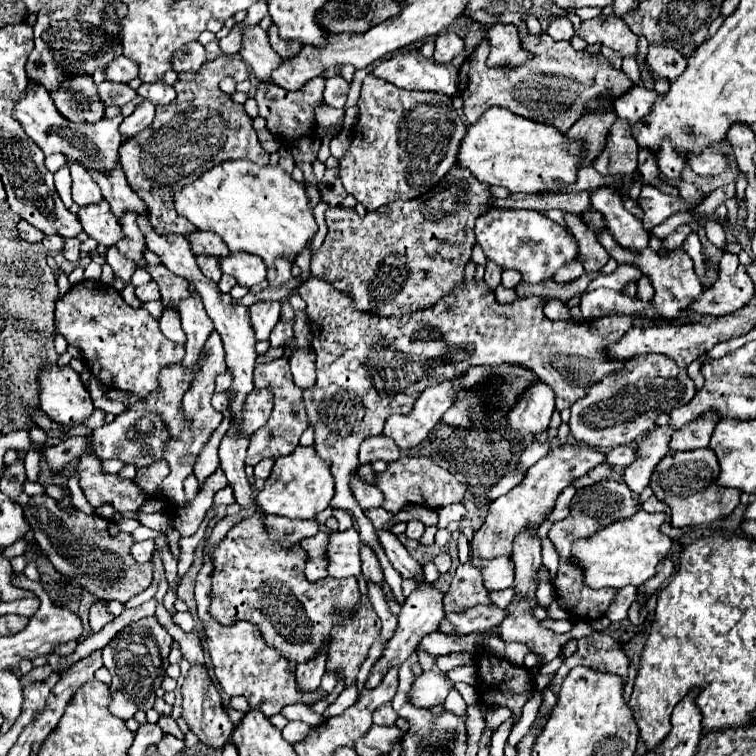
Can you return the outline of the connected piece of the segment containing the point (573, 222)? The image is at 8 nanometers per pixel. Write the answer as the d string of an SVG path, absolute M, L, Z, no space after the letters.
M563 213L565 217L565 225L571 229L571 233L577 237L579 241L579 259L585 267L585 271L599 271L607 261L609 261L609 253L599 245L597 237L593 235L593 231L581 221L579 215L575 213Z

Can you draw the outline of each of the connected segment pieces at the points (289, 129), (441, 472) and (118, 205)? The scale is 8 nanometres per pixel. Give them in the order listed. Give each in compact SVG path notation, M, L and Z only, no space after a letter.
M323 77L321 79L311 79L299 91L285 91L279 85L273 85L273 83L259 83L257 93L255 93L255 101L259 105L259 115L267 121L267 129L275 137L279 137L285 145L291 145L297 139L309 137L317 127L315 107L319 107L323 103L323 87L325 87Z
M399 457L397 461L389 463L385 473L379 473L377 487L385 495L385 503L381 507L391 511L391 513L401 511L407 503L425 505L431 509L451 505L451 503L461 503L461 499L467 491L463 487L463 483L457 481L455 475L451 475L447 469L439 467L437 463L429 461L427 457Z
M119 167L109 175L93 175L93 181L99 185L105 201L111 205L111 211L117 219L121 219L129 211L141 217L147 215L147 205L137 195L133 195L125 173Z

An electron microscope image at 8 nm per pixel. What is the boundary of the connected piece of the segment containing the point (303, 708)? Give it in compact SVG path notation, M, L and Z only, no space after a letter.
M303 703L285 705L285 707L281 709L281 715L283 715L283 717L287 717L289 721L299 719L299 721L308 723L311 727L317 727L324 721L321 714L315 713L315 711L313 711L309 706L303 705Z

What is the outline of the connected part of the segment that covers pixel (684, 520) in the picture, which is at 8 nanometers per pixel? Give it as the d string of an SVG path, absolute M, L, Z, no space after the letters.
M695 449L695 451L677 451L677 455L667 455L669 467L665 467L665 457L655 467L651 477L651 489L659 501L669 505L671 509L671 525L673 527L693 527L701 523L719 521L733 513L733 509L739 505L741 491L737 489L723 489L717 485L721 467L717 461L715 451L707 449Z

